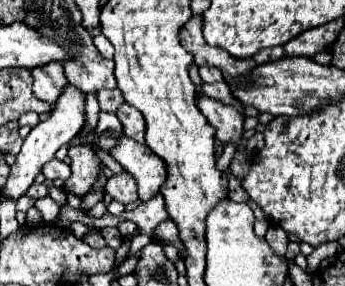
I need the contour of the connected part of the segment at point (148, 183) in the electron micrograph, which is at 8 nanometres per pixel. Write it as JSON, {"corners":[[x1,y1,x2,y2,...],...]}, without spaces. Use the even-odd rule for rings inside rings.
{"corners":[[119,137,119,143,115,149,111,149,111,157,137,179,141,201,149,201,155,193,159,193,167,171,165,163,155,153,151,153,147,145,139,145,129,137]]}

